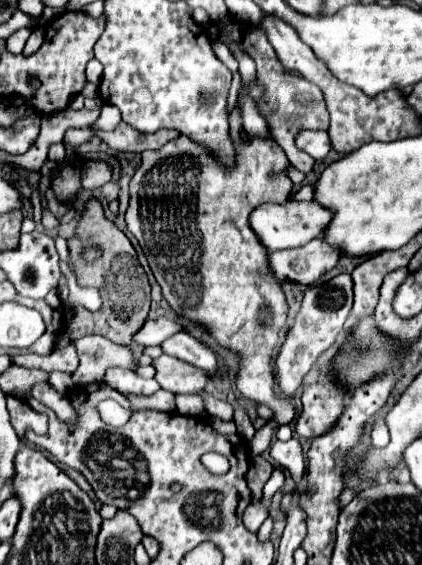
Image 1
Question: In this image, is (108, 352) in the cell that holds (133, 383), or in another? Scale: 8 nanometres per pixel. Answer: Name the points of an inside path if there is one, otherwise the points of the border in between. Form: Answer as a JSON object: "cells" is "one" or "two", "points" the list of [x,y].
{"cells":"two","points":[[105,380],[106,371],[108,371],[110,367],[121,367],[126,369],[133,369],[135,371]]}

